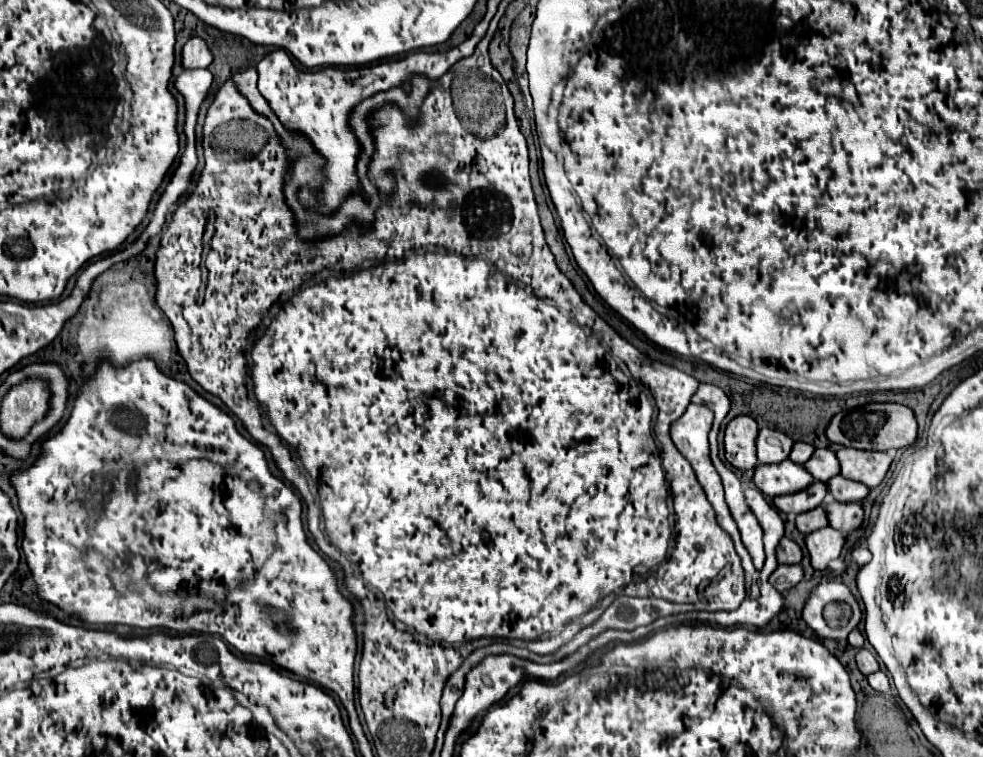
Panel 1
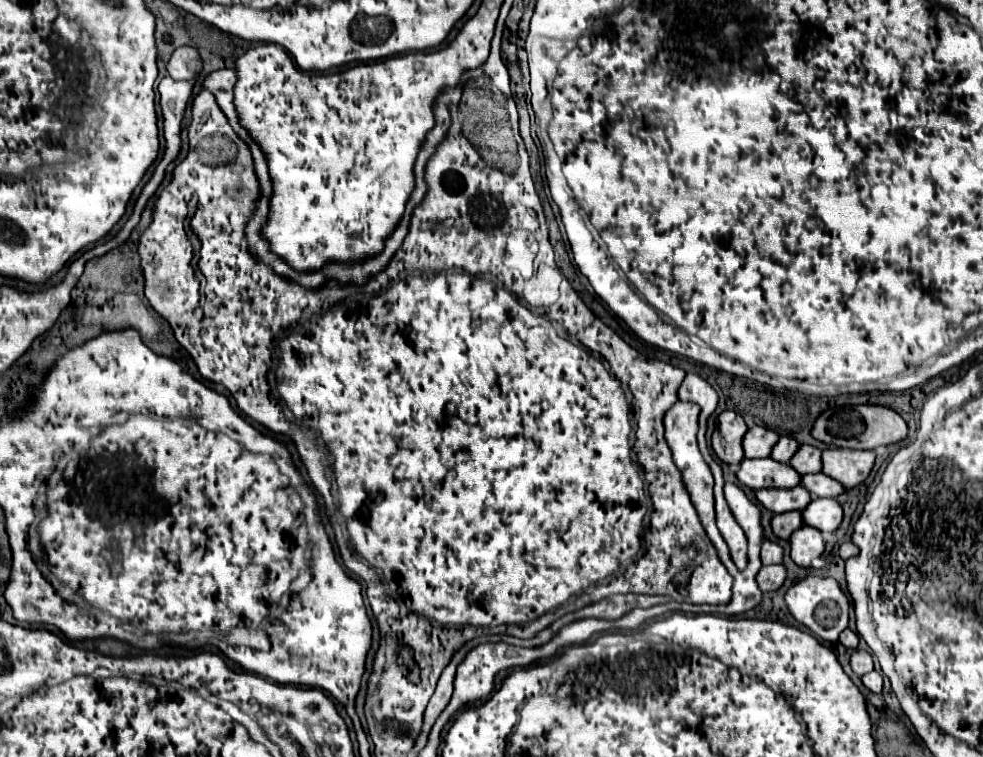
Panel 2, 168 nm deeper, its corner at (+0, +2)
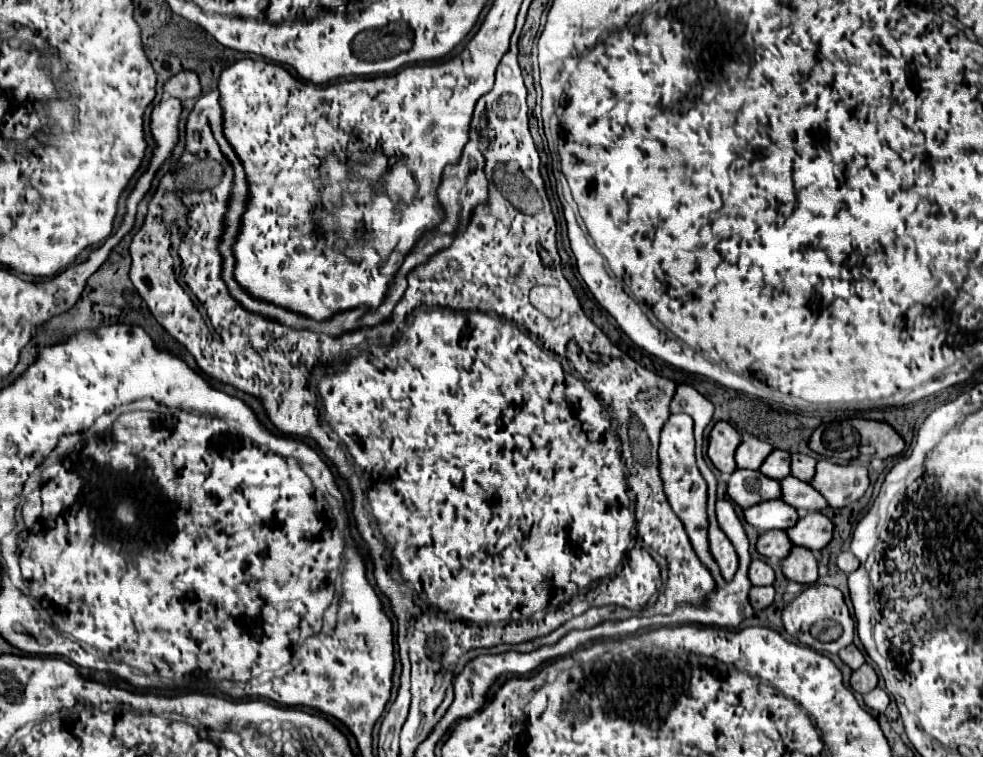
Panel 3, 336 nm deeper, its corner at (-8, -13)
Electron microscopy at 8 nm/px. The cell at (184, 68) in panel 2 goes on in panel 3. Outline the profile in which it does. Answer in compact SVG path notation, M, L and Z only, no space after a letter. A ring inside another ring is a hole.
M183 70L179 74L175 74L173 78L167 80L165 84L165 92L173 98L179 100L189 100L189 98L199 98L201 96L201 84L199 84L199 76L191 70Z

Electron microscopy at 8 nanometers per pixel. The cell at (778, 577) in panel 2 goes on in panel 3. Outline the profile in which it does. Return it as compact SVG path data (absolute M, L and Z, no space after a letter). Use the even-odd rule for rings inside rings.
M763 586L763 588L753 588L751 590L751 606L755 610L763 610L767 606L771 606L775 600L775 588L773 586Z

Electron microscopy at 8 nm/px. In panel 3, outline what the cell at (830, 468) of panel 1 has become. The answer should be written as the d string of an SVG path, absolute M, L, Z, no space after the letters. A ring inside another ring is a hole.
M791 454L791 474L803 482L811 482L815 476L817 460L805 454Z

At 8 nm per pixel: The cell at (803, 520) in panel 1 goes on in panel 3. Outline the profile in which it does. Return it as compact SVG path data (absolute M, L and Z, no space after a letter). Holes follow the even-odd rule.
M769 530L759 536L757 540L757 552L765 558L777 556L777 558L787 558L791 552L791 540L785 530Z

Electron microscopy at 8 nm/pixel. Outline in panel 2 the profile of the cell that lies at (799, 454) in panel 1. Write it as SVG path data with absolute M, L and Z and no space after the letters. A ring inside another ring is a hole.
M781 435L779 441L775 443L775 449L771 451L771 457L773 457L775 461L779 461L779 463L789 463L789 459L791 459L791 455L797 451L797 447L799 447L799 443L797 443L795 439Z

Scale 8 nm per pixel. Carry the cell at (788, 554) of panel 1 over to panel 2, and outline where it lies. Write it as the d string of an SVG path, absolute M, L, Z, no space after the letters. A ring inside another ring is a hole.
M763 541L763 545L761 545L761 563L763 565L775 565L775 563L781 563L781 559L783 559L783 549L777 543Z

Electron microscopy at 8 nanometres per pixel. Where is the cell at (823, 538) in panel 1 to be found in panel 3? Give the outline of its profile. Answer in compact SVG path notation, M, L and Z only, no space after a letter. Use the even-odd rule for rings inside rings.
M793 546L791 554L783 560L783 574L799 584L815 584L819 578L819 564L811 550L803 546Z

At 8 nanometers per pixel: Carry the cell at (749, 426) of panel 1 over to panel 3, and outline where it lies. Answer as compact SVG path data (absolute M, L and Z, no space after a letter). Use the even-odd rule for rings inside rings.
M717 422L709 436L709 458L721 474L733 474L737 470L735 450L741 444L739 432L729 422Z

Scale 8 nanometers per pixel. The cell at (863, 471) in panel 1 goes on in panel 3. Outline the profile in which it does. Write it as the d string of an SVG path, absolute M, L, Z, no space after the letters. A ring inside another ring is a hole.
M827 460L817 462L817 474L811 482L811 486L819 490L833 508L843 508L857 502L869 484L869 470L865 466L839 466Z

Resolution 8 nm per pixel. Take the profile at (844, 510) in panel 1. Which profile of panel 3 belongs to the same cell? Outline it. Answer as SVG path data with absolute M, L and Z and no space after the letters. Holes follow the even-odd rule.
M809 512L795 524L795 528L787 530L787 536L795 546L805 546L817 554L833 540L833 528L833 522L825 514Z

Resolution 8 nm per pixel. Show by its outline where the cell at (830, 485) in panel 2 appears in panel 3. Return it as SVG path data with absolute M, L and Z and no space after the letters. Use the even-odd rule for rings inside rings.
M787 476L785 480L781 480L781 488L781 498L797 510L823 510L829 506L827 500L809 482L801 482L795 476Z

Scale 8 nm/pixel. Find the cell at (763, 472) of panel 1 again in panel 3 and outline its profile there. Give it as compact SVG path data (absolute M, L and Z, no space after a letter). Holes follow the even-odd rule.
M735 470L731 474L727 494L737 506L751 508L759 502L781 498L781 484L779 480L767 478L761 472Z

